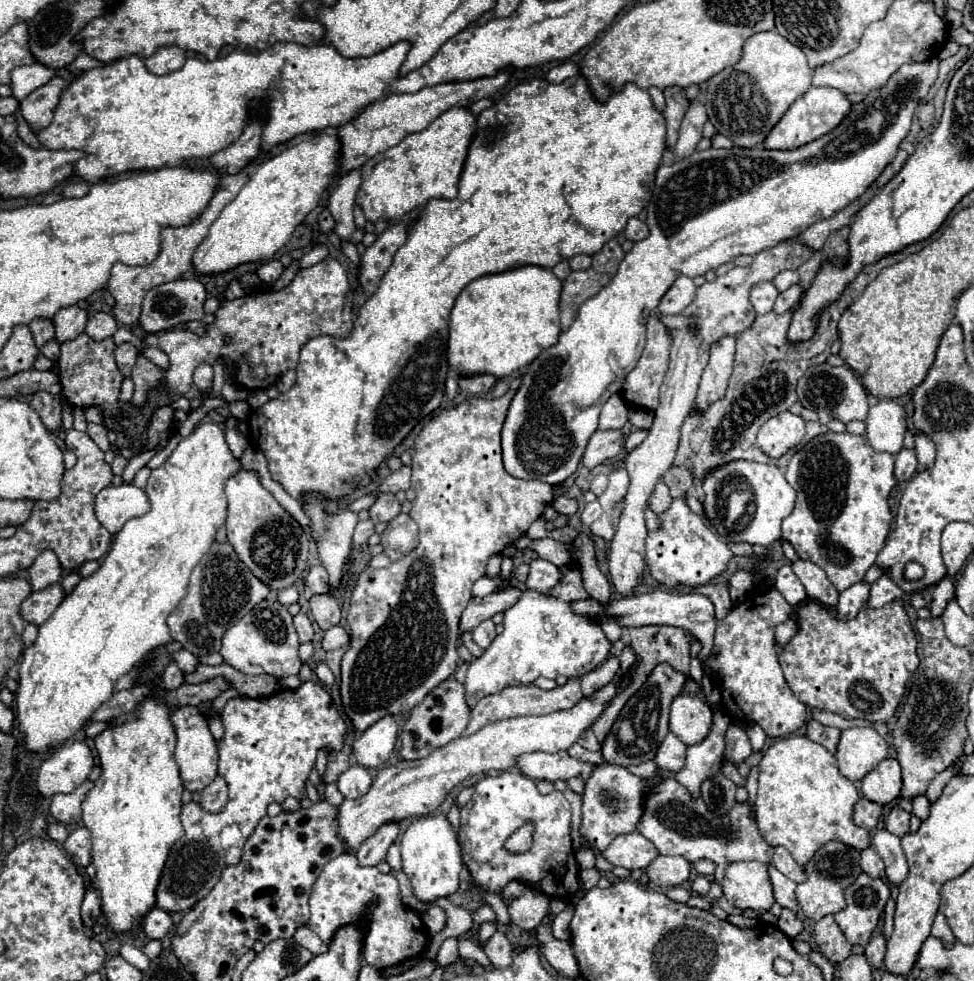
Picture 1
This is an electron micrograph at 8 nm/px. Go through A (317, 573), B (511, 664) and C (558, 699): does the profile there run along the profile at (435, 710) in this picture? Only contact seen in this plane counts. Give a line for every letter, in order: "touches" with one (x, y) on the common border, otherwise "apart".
A: apart
B: touches (465, 697)
C: touches (468, 721)

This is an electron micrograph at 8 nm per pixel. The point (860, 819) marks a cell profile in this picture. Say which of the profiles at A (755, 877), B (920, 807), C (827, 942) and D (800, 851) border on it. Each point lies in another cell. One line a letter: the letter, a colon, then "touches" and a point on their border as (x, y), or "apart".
A: apart
B: apart
C: apart
D: touches (854, 820)

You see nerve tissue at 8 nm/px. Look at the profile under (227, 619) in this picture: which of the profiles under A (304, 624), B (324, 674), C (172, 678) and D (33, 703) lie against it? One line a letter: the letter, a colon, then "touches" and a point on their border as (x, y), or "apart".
A: apart
B: apart
C: apart
D: touches (186, 591)

